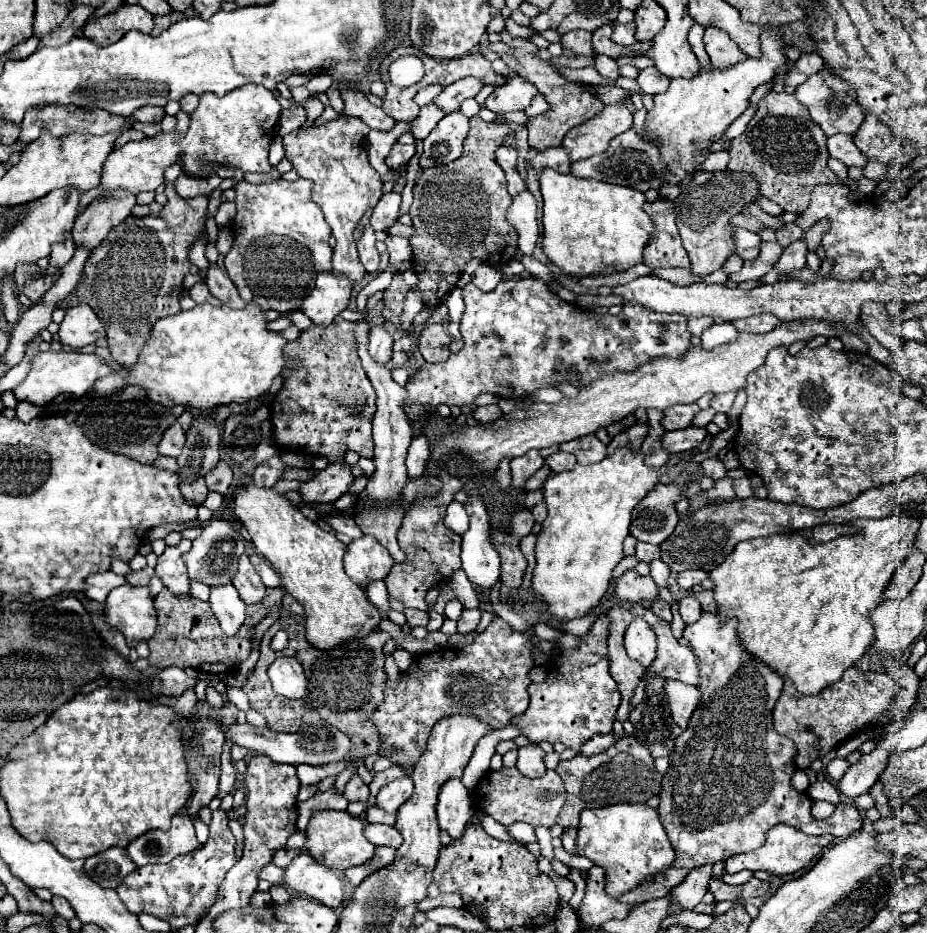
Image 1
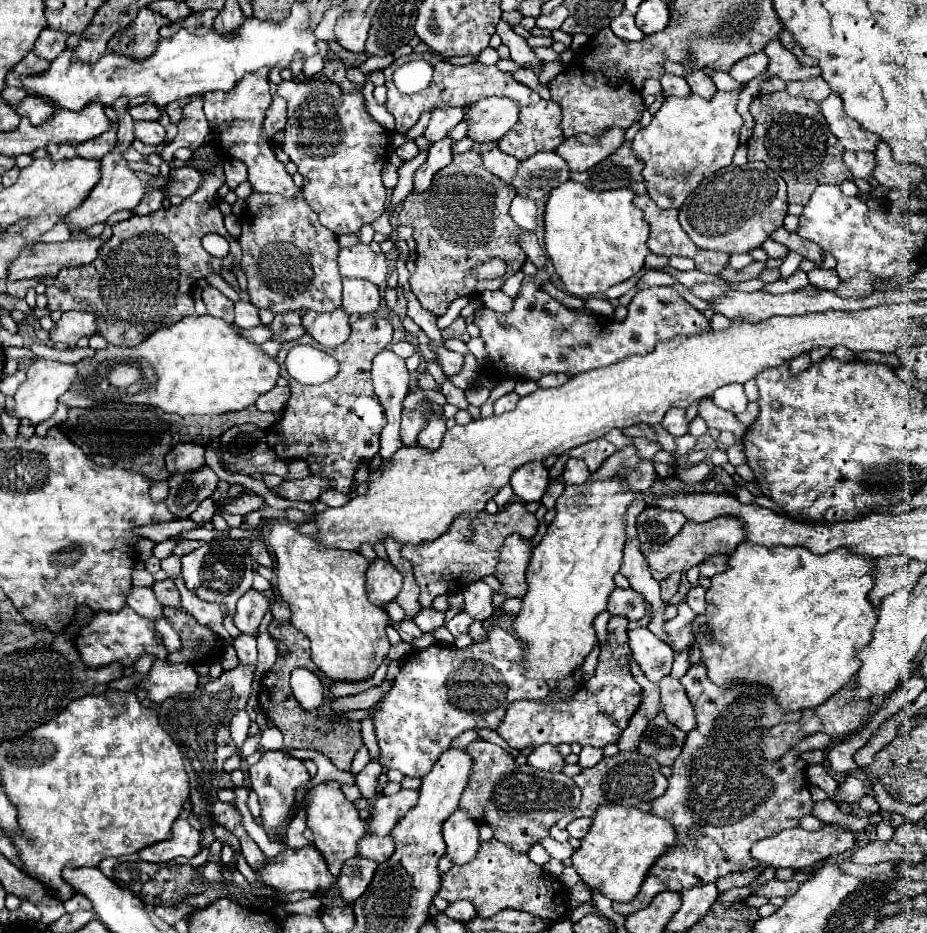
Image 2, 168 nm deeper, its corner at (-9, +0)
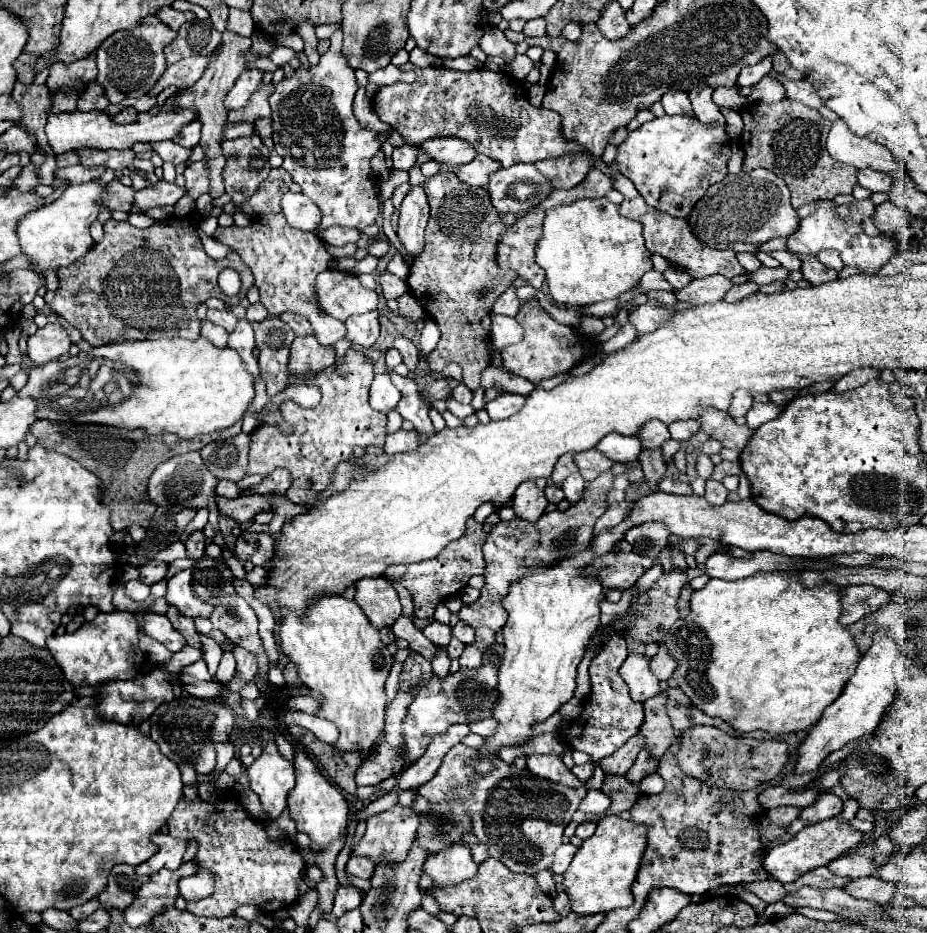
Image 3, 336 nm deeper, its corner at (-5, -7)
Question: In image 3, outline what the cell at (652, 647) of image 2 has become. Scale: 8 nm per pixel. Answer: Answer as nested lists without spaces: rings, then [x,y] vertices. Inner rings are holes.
[[[628,655],[628,659],[620,667],[620,673],[628,685],[632,699],[640,703],[644,703],[646,699],[650,699],[660,691],[658,679],[650,671],[650,661],[644,655]]]

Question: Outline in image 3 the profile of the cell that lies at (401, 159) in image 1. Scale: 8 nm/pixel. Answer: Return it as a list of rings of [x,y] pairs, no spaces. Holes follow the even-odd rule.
[[[404,145],[404,147],[394,147],[392,151],[392,163],[394,169],[404,169],[408,171],[418,159],[418,147],[416,145]]]

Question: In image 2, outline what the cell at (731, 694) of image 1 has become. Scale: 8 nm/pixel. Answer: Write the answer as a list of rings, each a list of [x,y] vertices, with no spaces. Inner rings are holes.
[[[702,662],[690,666],[690,670],[680,678],[680,682],[686,688],[686,694],[694,706],[698,724],[692,732],[688,732],[684,748],[680,756],[676,758],[676,764],[672,764],[668,790],[664,792],[664,796],[652,802],[652,814],[666,818],[674,826],[676,848],[664,854],[650,868],[634,900],[626,904],[614,904],[614,910],[622,916],[642,910],[644,906],[652,902],[656,894],[664,890],[680,892],[680,888],[692,888],[692,886],[716,882],[718,878],[730,872],[744,872],[758,866],[750,856],[750,848],[754,842],[774,836],[780,830],[800,826],[802,816],[812,814],[814,800],[808,792],[808,782],[806,782],[806,770],[804,770],[804,758],[802,758],[804,744],[806,744],[806,752],[816,750],[816,748],[826,748],[830,744],[830,736],[812,734],[812,736],[806,736],[806,740],[802,740],[800,744],[792,746],[780,760],[766,760],[760,748],[762,732],[780,722],[798,720],[800,712],[784,712],[780,704],[776,704],[776,696],[772,696],[772,690],[762,684],[748,684],[748,682],[738,682],[732,686],[714,684],[712,680],[708,680],[708,668],[704,668]]]

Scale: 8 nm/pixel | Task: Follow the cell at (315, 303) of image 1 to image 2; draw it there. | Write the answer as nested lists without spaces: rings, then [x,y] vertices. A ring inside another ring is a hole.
[[[334,308],[332,312],[306,312],[302,316],[306,332],[324,346],[338,346],[350,336],[350,316],[344,308]]]

